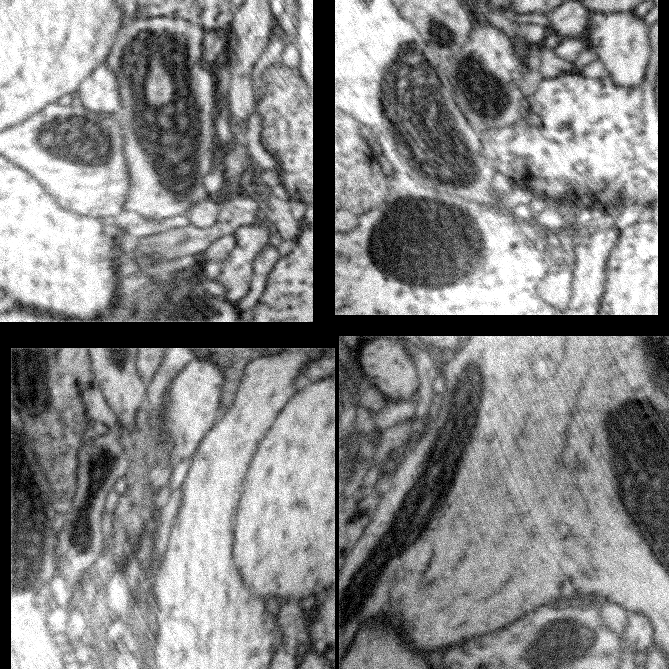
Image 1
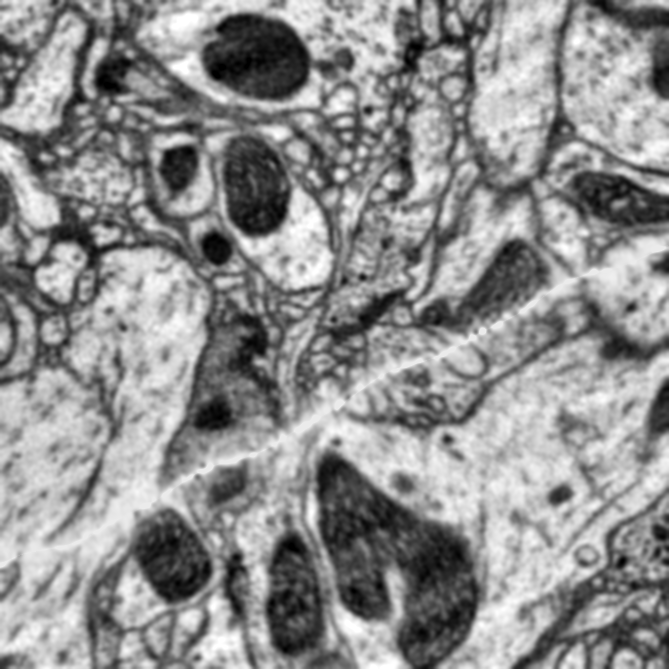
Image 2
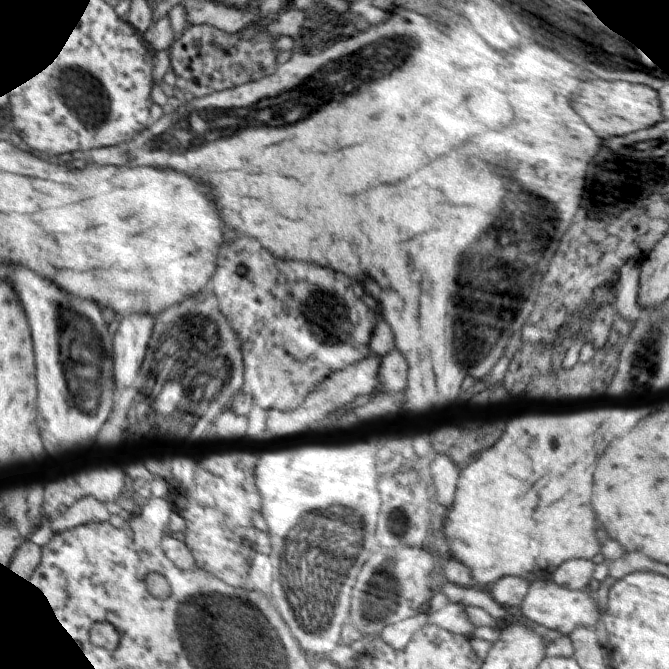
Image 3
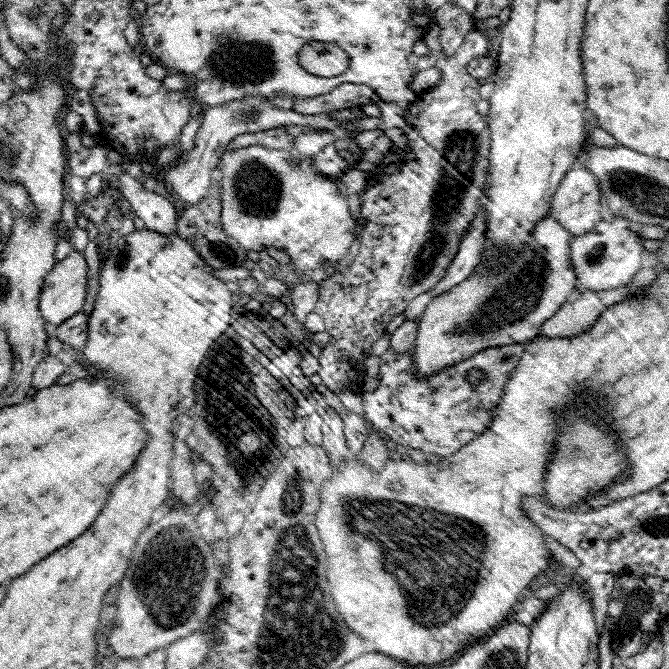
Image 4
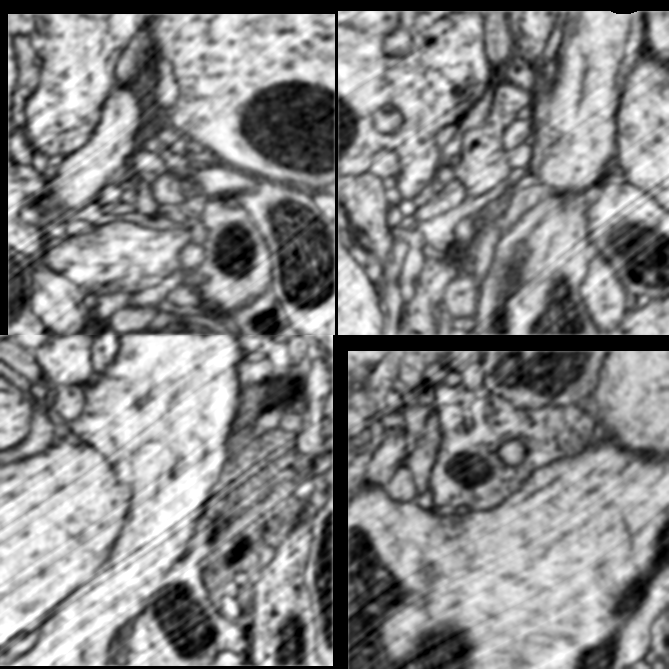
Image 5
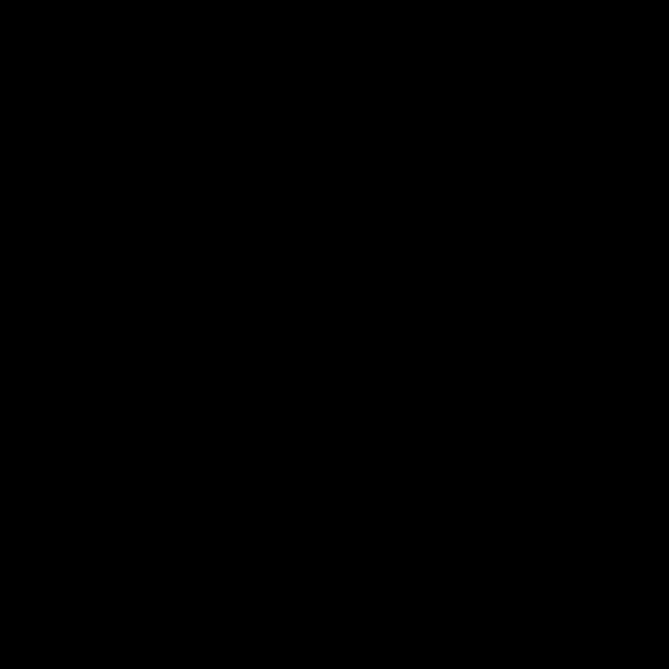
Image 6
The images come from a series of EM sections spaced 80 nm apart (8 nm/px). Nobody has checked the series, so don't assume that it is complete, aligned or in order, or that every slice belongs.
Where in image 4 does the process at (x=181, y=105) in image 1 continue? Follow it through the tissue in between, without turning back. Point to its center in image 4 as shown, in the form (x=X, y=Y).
(x=482, y=312)

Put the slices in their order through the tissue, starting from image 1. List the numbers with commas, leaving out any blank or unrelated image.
1, 3, 5, 2, 4

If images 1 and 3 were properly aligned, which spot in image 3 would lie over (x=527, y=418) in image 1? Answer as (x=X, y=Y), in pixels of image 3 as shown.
(x=439, y=126)

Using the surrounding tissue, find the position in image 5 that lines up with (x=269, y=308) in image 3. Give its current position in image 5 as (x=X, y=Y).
(x=520, y=433)

